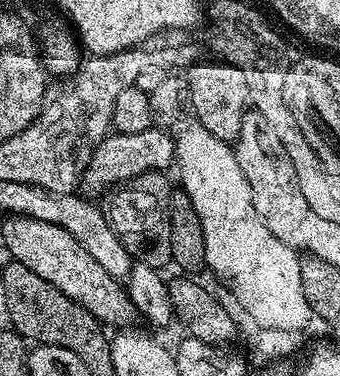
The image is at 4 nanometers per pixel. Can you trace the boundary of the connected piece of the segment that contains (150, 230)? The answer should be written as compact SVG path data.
M151 170L129 179L112 193L105 205L105 213L113 232L125 244L135 262L149 264L149 268L162 271L163 266L172 265L173 244L169 244L169 200L173 183L166 173Z

